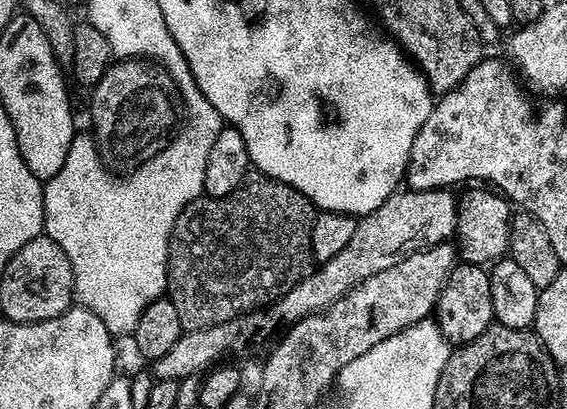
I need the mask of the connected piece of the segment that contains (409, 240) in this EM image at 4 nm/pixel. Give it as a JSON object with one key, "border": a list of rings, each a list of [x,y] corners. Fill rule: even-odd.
{"border":[[[400,190],[391,196],[381,209],[371,215],[359,219],[359,228],[354,235],[349,249],[333,261],[322,264],[312,270],[307,278],[283,299],[254,315],[242,315],[240,319],[229,321],[225,325],[217,325],[213,329],[188,331],[165,353],[165,357],[154,360],[156,380],[168,379],[179,383],[184,379],[194,379],[210,372],[216,365],[222,364],[226,355],[236,351],[243,355],[250,347],[259,347],[274,331],[282,332],[290,329],[310,315],[322,315],[324,311],[341,301],[348,293],[354,291],[369,277],[377,277],[377,273],[385,273],[385,269],[393,269],[401,260],[408,259],[416,251],[428,251],[430,247],[440,247],[442,243],[454,240],[459,229],[461,203],[454,199],[450,190],[412,191]],[[203,371],[203,372],[202,372]]]}

